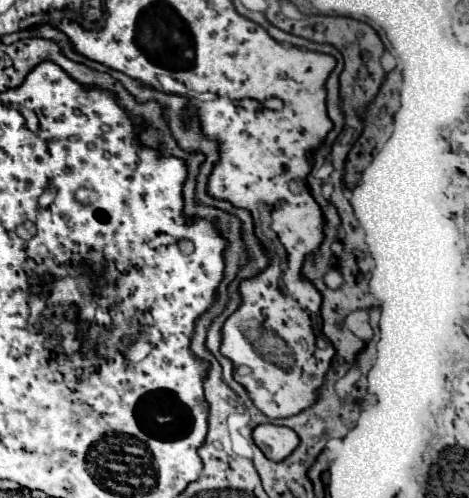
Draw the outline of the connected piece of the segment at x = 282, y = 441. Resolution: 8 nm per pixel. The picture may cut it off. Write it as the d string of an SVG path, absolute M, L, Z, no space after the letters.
M260 424L254 428L252 436L254 436L256 446L264 452L264 456L274 460L274 462L286 460L300 444L298 434L286 426Z

